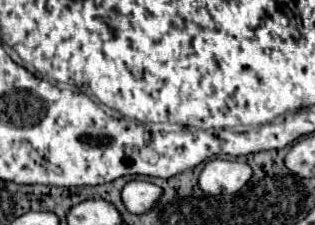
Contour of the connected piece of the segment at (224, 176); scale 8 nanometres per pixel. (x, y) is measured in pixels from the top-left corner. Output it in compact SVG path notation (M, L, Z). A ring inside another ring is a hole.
M213 159L205 165L199 177L199 187L207 195L221 195L221 193L237 193L249 179L253 171L243 161L229 161L229 159Z

